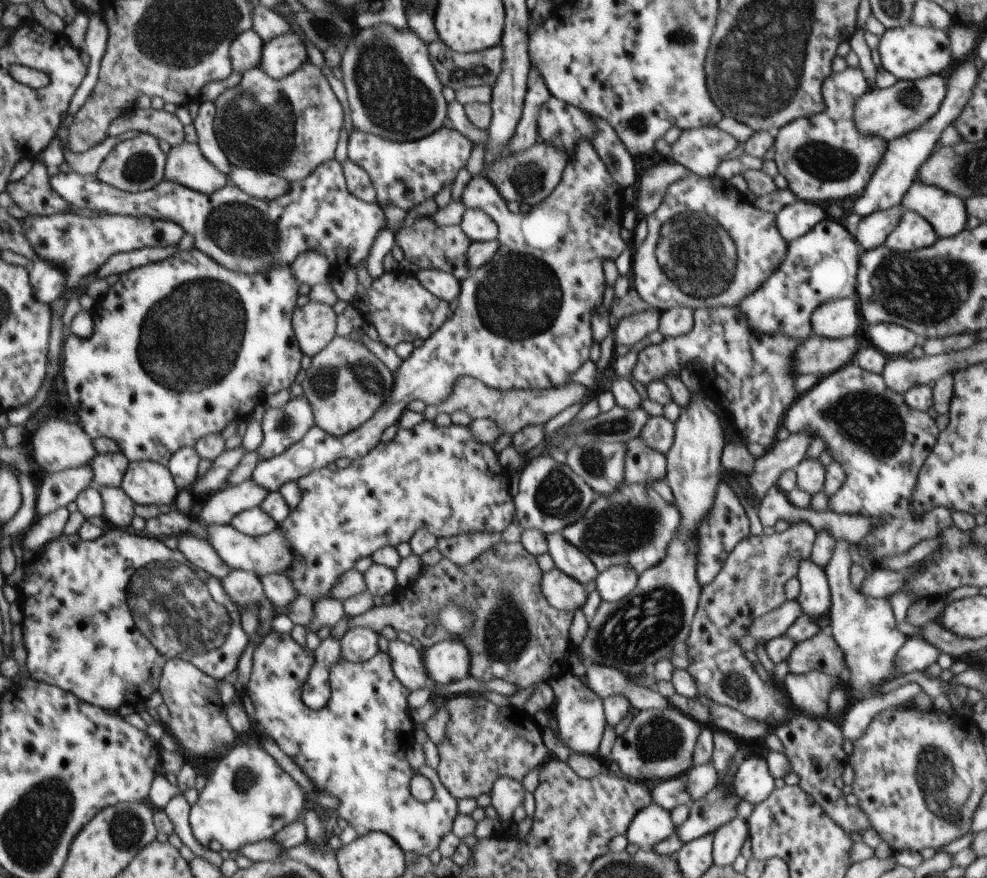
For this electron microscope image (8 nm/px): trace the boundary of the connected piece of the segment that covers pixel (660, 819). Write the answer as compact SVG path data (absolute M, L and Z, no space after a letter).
M652 802L636 813L625 835L629 842L636 844L642 850L650 851L673 832L675 824L672 822L669 810Z

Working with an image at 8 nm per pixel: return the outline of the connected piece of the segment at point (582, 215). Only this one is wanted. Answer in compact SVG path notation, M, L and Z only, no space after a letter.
M585 139L577 144L575 155L567 162L562 180L554 192L540 204L534 205L528 214L511 212L505 198L484 174L472 176L462 192L461 201L467 208L487 212L496 221L499 228L498 252L490 262L475 269L468 279L461 281L456 311L436 332L417 343L412 354L402 361L393 373L393 385L386 402L367 421L341 437L329 435L314 426L300 442L282 454L259 461L250 479L265 491L279 491L288 481L296 483L299 478L328 466L330 462L336 462L338 458L355 461L366 456L380 442L382 432L398 422L412 401L439 406L452 392L456 379L464 375L473 376L489 387L500 390L542 390L566 384L569 376L590 358L590 347L594 342L591 318L595 308L603 302L607 287L602 264L608 258L615 260L627 248L620 237L622 216L627 207L622 188L613 182L592 144Z

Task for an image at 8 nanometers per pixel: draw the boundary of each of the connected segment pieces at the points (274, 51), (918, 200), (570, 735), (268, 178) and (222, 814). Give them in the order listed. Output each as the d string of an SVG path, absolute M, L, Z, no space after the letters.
M294 30L282 33L263 44L263 58L258 68L280 80L296 72L309 60L303 38Z
M917 178L900 206L904 210L914 211L923 216L940 239L959 235L968 228L969 214L961 198L938 187L925 185Z
M572 674L547 680L554 690L556 699L556 711L554 724L561 738L570 748L572 753L592 755L597 753L604 728L607 722L604 712L603 699L601 699L588 685Z
M234 167L228 176L230 183L257 199L271 201L291 189L291 181L274 172L263 173L254 169Z
M236 745L218 760L198 801L191 806L191 831L202 847L209 848L212 840L218 840L224 849L233 854L245 844L272 840L276 833L296 821L299 814L306 810L301 786L276 760L264 749L242 745Z

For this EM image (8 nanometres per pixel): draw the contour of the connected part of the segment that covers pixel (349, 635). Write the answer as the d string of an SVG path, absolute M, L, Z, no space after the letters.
M350 627L341 638L341 656L353 663L370 660L378 648L378 636L372 627Z

